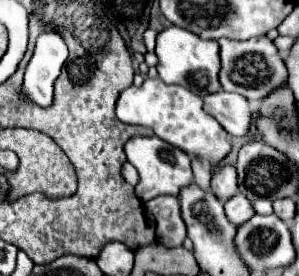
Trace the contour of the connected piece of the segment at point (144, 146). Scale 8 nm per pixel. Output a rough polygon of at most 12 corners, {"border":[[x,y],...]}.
{"border":[[131,137],[135,195],[177,195],[193,181],[191,157],[153,137]]}

